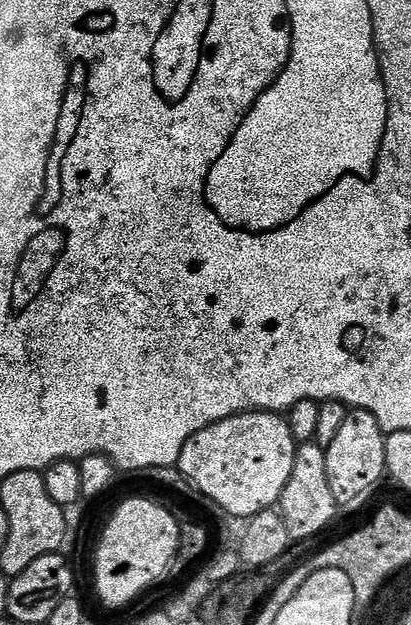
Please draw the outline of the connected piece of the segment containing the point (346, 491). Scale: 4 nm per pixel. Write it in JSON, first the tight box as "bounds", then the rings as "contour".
{"bounds":[325,409,386,506],"contour":[[[352,409],[342,427],[334,435],[333,442],[325,448],[326,475],[330,479],[330,491],[334,491],[337,506],[356,505],[364,501],[376,489],[376,484],[386,477],[386,447],[383,427],[365,409]]]}

